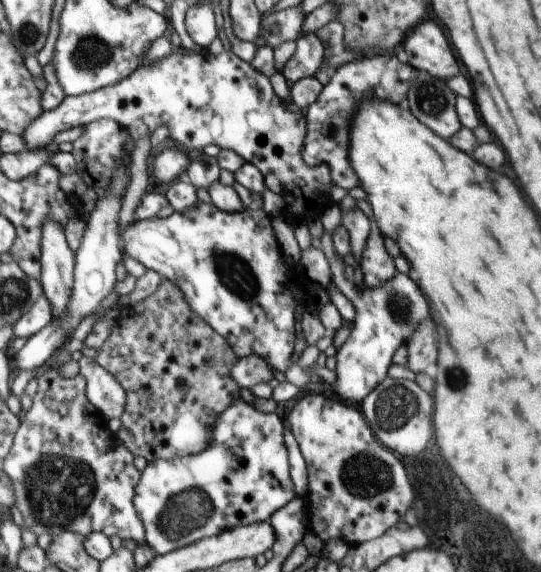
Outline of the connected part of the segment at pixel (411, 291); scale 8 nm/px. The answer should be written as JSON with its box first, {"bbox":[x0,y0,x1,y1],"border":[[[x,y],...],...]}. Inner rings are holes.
{"bbox":[319,230,428,404],"border":[[[323,230],[319,241],[333,284],[351,303],[356,314],[354,321],[351,322],[352,330],[348,338],[335,353],[336,382],[333,389],[345,401],[360,404],[380,381],[392,377],[392,361],[396,361],[396,350],[400,349],[400,346],[405,346],[410,333],[426,319],[428,307],[418,287],[402,273],[400,275],[396,273],[396,277],[380,283],[378,287],[364,285],[364,289],[357,289],[351,280],[343,277],[345,264],[334,253],[331,235]]]}

